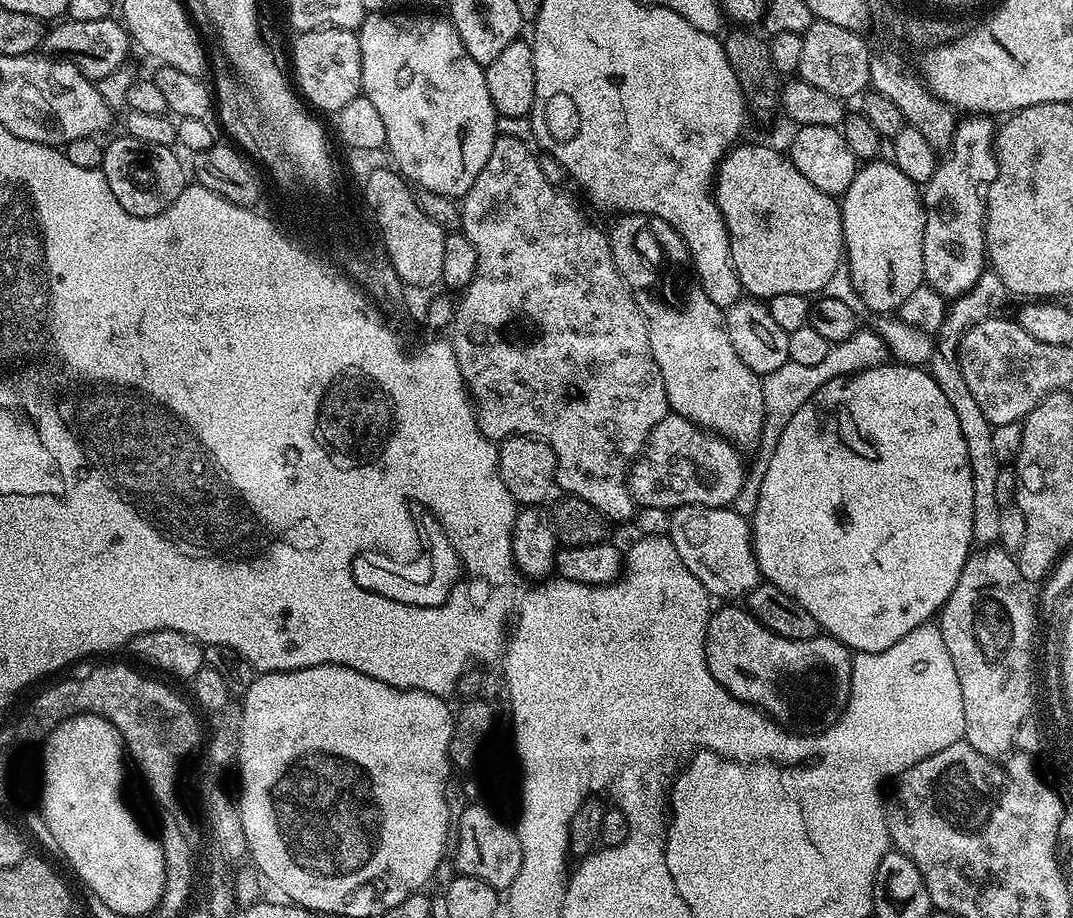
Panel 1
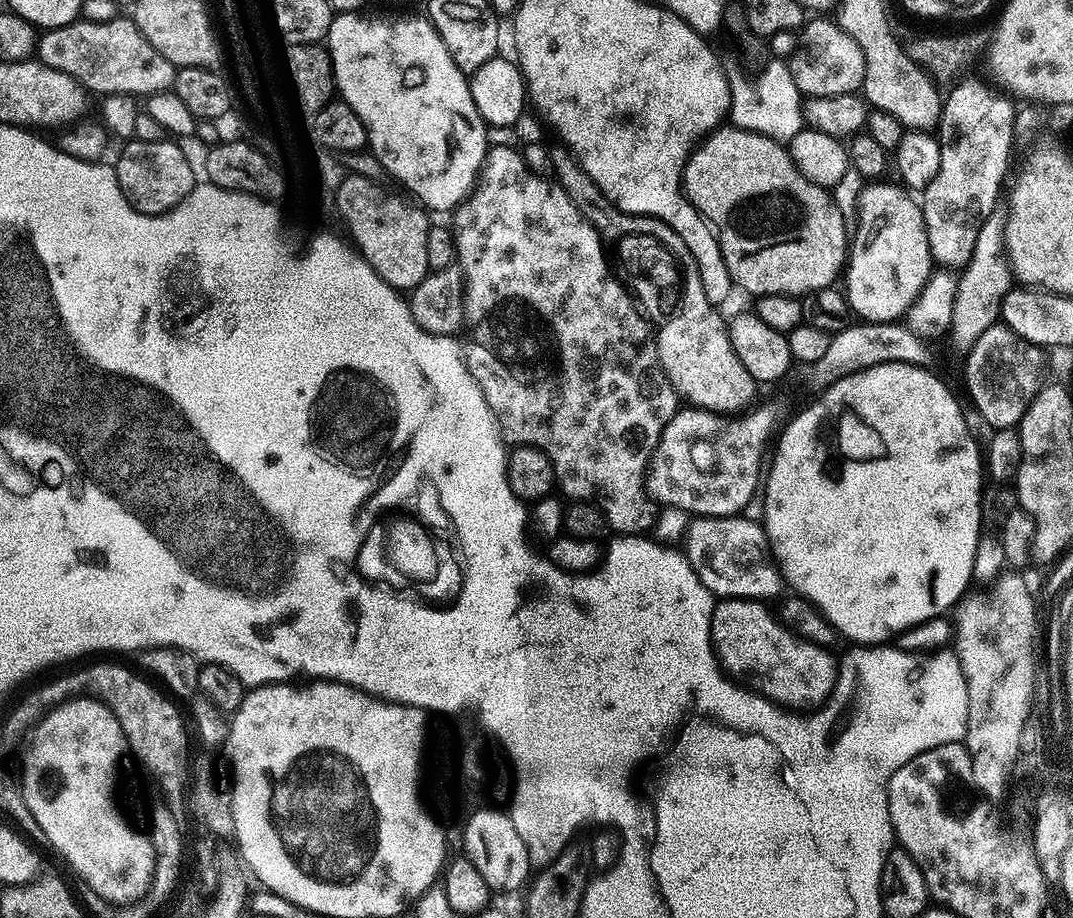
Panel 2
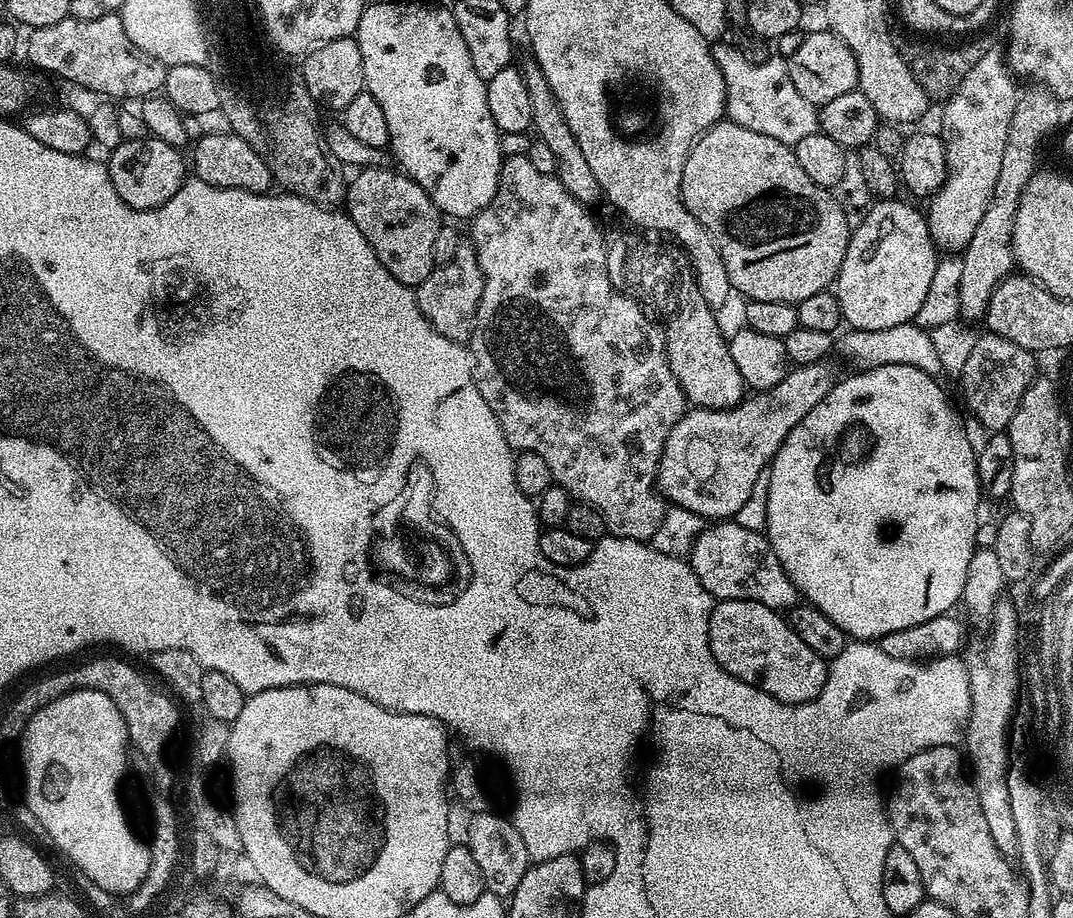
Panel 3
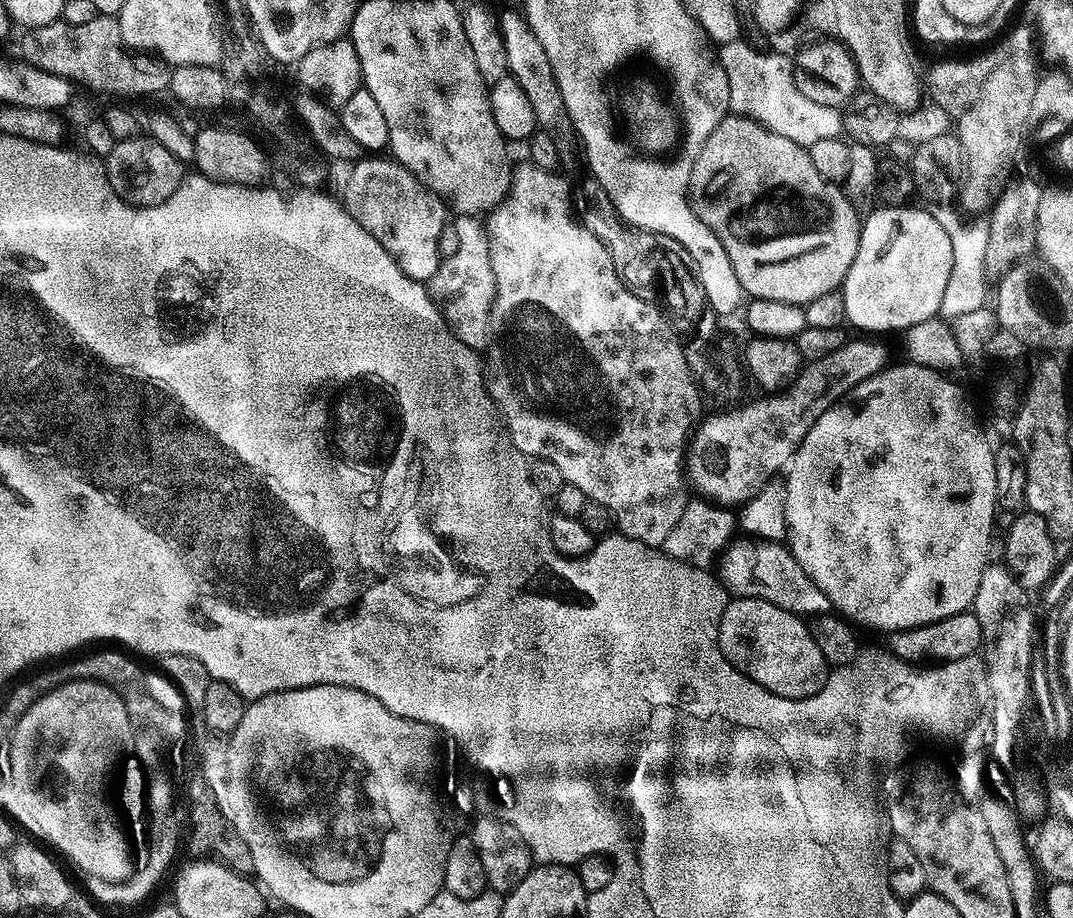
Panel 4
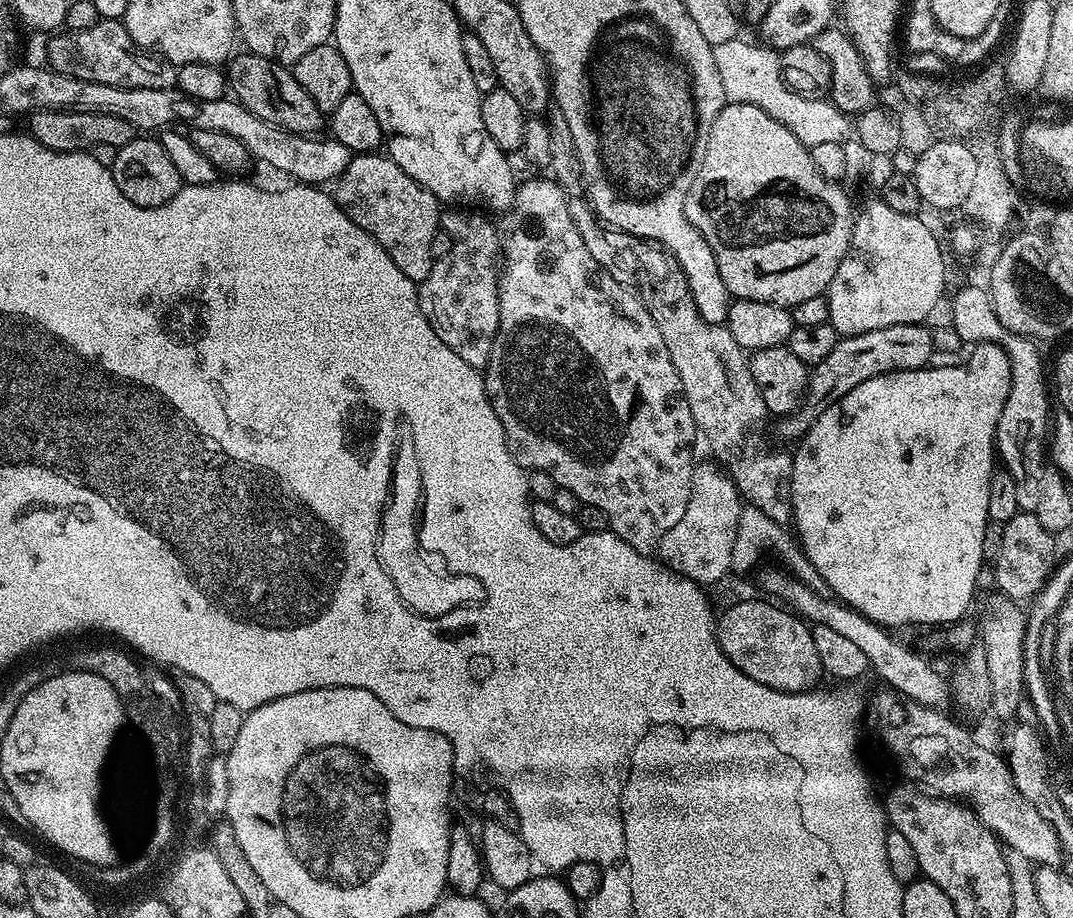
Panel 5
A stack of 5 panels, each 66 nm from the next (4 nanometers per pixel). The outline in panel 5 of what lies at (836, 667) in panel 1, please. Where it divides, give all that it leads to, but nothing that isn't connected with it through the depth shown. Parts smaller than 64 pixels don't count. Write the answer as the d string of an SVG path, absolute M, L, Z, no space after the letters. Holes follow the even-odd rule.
M740 600L737 604L732 604L724 613L719 613L716 620L716 637L720 643L720 648L726 654L726 658L730 658L730 662L734 662L734 666L738 666L738 670L742 670L742 674L746 674L750 678L754 678L754 682L762 682L762 686L770 686L779 692L806 692L817 687L816 684L822 677L822 669L820 667L820 655L818 654L818 646L814 646L814 638L812 637L812 628L801 617L793 614L787 607L781 606L779 603L770 602L767 604L764 600Z

